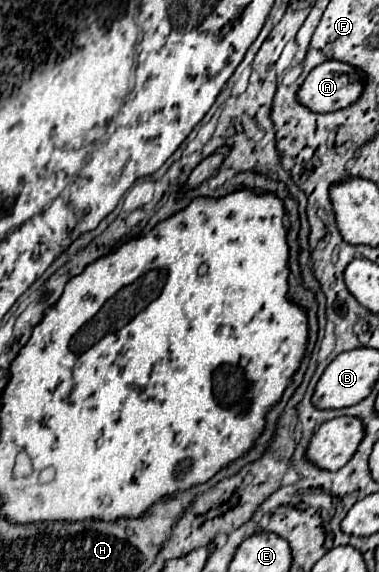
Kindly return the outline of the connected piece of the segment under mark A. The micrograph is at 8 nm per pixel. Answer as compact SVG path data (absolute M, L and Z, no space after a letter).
M341 61L317 65L297 91L297 101L313 113L329 113L355 103L363 93L363 79Z

